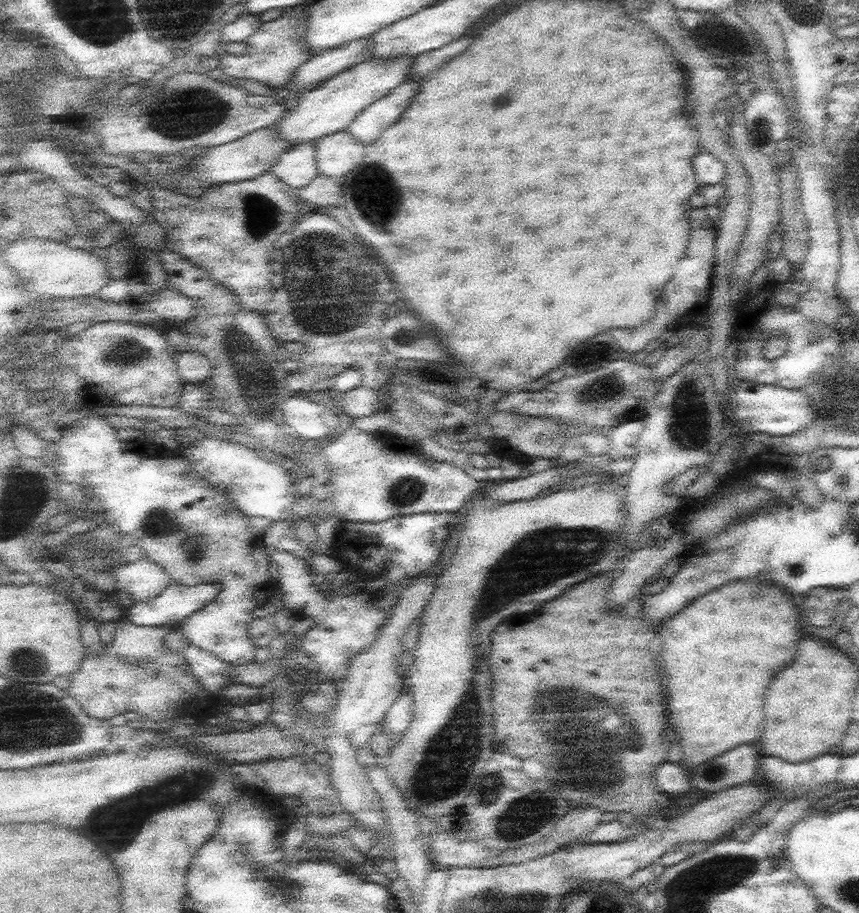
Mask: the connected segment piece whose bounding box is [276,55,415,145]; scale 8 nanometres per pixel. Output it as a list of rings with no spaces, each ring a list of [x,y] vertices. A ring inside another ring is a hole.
[[[404,55],[396,58],[370,58],[336,74],[318,85],[316,90],[300,96],[298,105],[288,110],[283,119],[277,122],[277,133],[295,145],[318,141],[329,134],[346,130],[365,108],[404,84],[414,63],[414,57]]]

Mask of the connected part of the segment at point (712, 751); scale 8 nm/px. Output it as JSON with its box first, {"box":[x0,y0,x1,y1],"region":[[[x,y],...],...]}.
{"box":[658,580,800,767],"region":[[[755,580],[729,582],[704,596],[658,627],[668,674],[667,719],[676,733],[683,767],[700,766],[742,744],[760,740],[764,732],[764,698],[774,676],[792,664],[800,642],[799,612],[792,598],[775,584]]]}

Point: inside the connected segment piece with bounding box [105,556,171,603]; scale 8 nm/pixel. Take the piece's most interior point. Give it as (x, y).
(144, 580)

